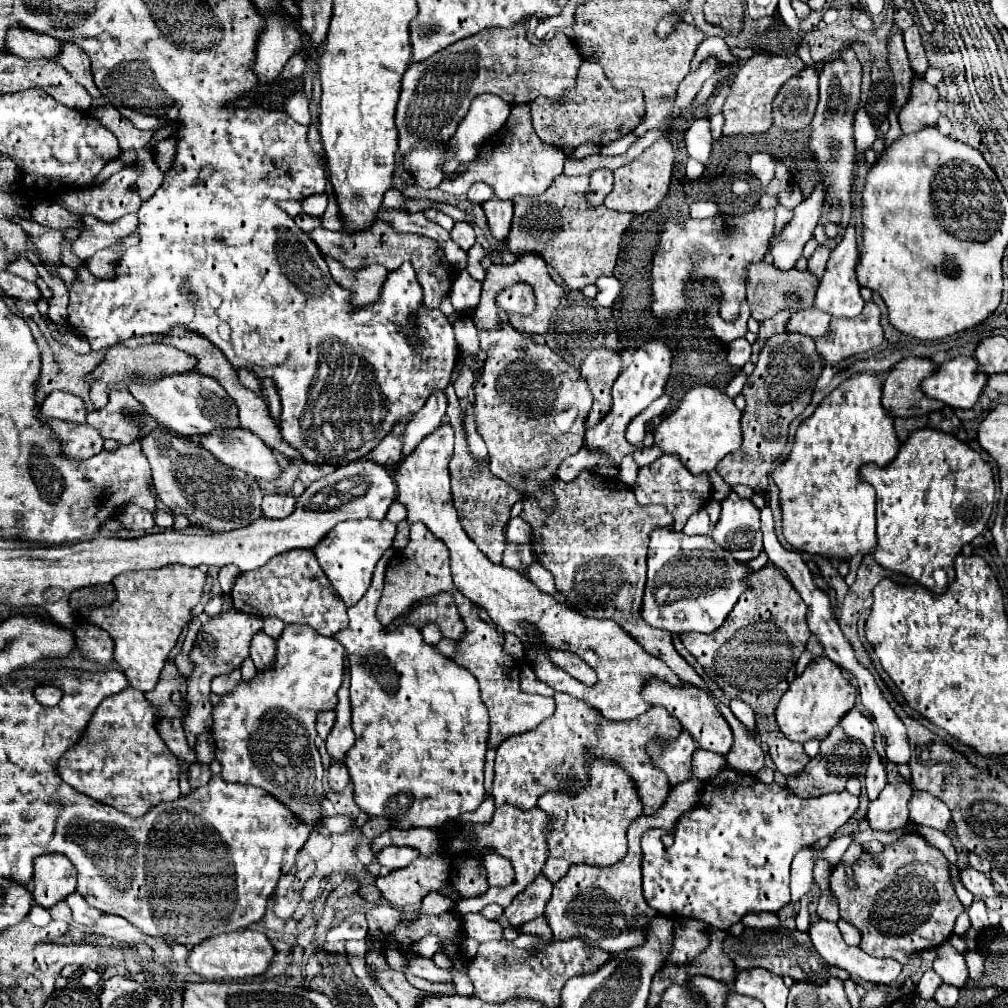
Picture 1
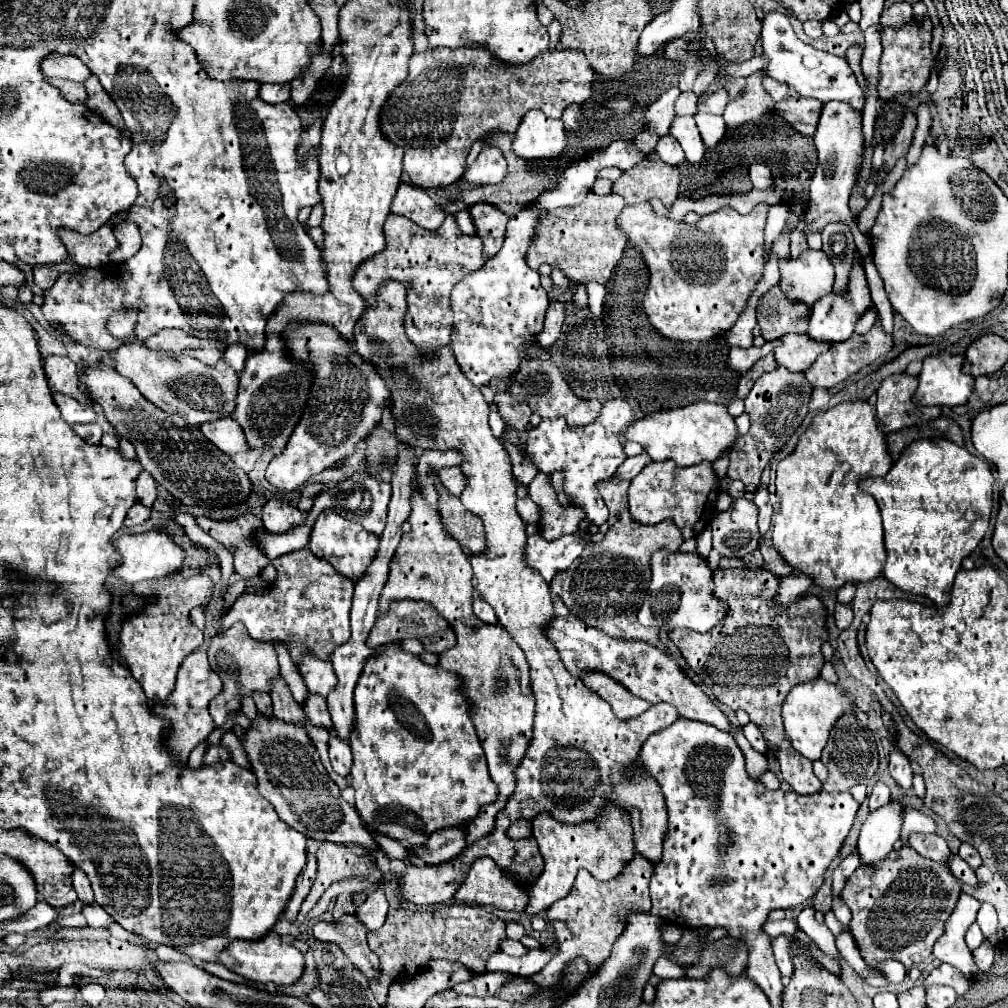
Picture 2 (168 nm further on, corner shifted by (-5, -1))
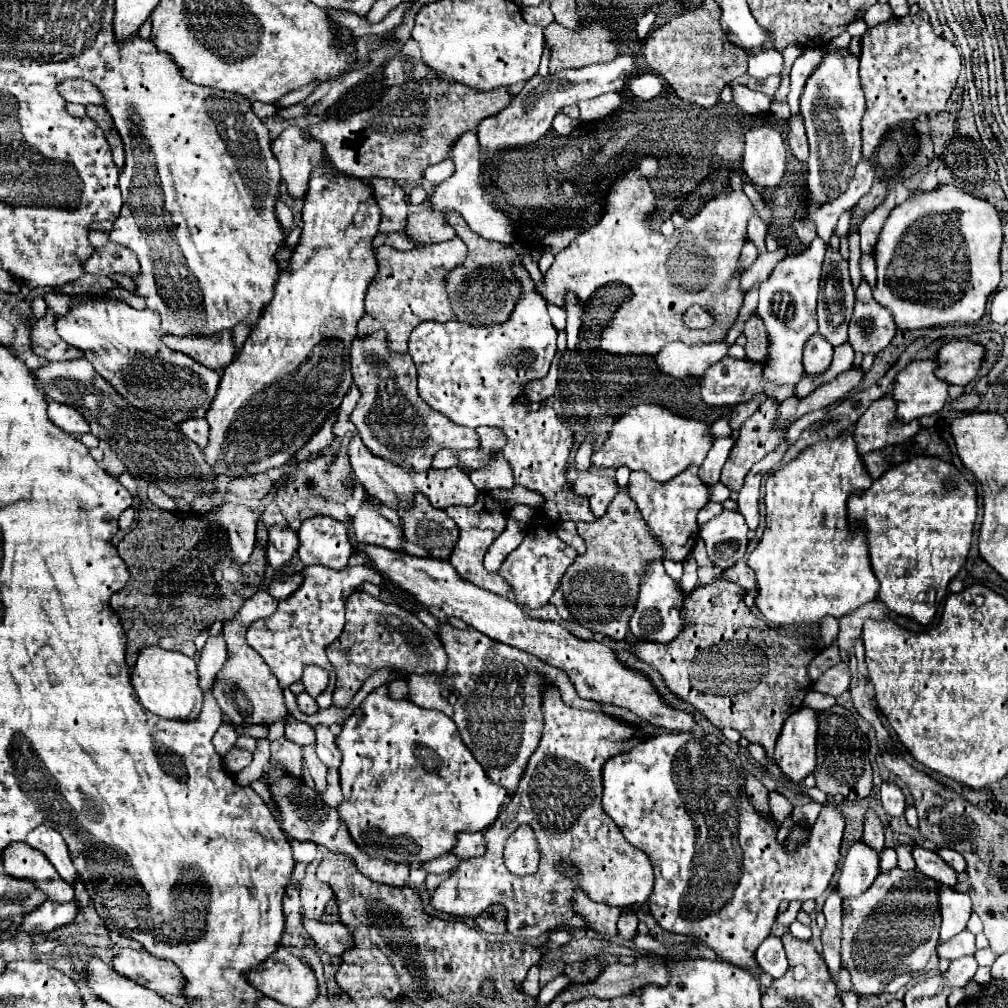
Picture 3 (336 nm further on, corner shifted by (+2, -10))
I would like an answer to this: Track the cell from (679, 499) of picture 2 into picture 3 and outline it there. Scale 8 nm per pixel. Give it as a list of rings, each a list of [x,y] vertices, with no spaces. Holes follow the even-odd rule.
[[[697,466],[687,468],[667,482],[655,482],[645,472],[631,472],[627,492],[643,514],[643,520],[649,524],[653,536],[657,536],[665,546],[665,558],[683,562],[691,554],[699,536],[697,512],[709,502],[709,488],[699,480]]]

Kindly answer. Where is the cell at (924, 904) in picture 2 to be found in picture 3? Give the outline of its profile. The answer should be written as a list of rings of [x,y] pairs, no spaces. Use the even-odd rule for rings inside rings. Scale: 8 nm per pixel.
[[[893,868],[889,872],[881,872],[877,880],[857,898],[843,900],[843,938],[841,938],[841,962],[849,968],[853,978],[853,992],[859,996],[881,994],[883,986],[891,982],[895,976],[907,972],[919,972],[927,966],[929,958],[937,952],[939,944],[939,926],[941,926],[941,910],[939,910],[939,890],[941,884],[919,870],[901,870]]]

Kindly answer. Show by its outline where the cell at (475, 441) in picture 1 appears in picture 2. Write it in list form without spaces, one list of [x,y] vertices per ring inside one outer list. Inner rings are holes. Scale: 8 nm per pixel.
[[[398,281],[384,283],[378,291],[376,305],[368,307],[356,323],[354,347],[362,359],[380,367],[380,375],[384,375],[392,387],[390,413],[396,421],[394,435],[400,443],[412,443],[412,447],[422,451],[458,447],[466,453],[466,461],[460,469],[466,473],[468,485],[460,501],[468,511],[482,519],[488,543],[482,553],[470,555],[468,559],[474,569],[480,597],[492,605],[500,625],[528,659],[532,691],[536,697],[536,719],[534,739],[516,769],[516,791],[510,795],[506,807],[496,815],[496,825],[490,835],[472,843],[464,855],[452,861],[438,865],[408,865],[400,883],[402,893],[406,901],[416,905],[452,901],[456,887],[460,887],[464,875],[468,875],[468,867],[472,867],[472,863],[480,857],[494,859],[500,871],[520,875],[518,885],[528,891],[528,887],[540,877],[544,859],[538,845],[518,845],[518,841],[508,839],[506,829],[520,819],[532,821],[540,813],[550,813],[554,819],[564,823],[596,819],[604,809],[604,803],[616,803],[616,807],[624,807],[624,811],[628,811],[634,833],[634,855],[642,855],[652,865],[658,865],[662,858],[668,817],[662,791],[646,773],[626,779],[624,767],[636,763],[642,743],[652,733],[672,725],[680,715],[676,707],[658,703],[636,719],[622,721],[612,713],[604,699],[592,693],[580,679],[566,671],[564,663],[560,663],[560,655],[556,655],[556,649],[544,637],[544,627],[554,617],[550,587],[524,563],[526,525],[516,511],[516,481],[512,477],[508,451],[492,435],[488,425],[488,403],[480,389],[462,375],[448,345],[442,347],[440,355],[430,361],[420,357],[416,345],[412,345],[404,335],[404,315],[406,289],[400,287]],[[392,371],[404,371],[410,379],[416,379],[418,389],[396,387]]]

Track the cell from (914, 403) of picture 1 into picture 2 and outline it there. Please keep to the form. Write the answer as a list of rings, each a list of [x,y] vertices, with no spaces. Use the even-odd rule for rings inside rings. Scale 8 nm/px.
[[[906,373],[886,377],[876,391],[876,419],[882,433],[922,425],[940,415],[940,407],[920,407],[912,403],[918,379]]]

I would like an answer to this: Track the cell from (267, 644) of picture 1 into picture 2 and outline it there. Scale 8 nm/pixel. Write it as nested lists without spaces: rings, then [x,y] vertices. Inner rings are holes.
[[[282,677],[272,681],[270,697],[274,703],[274,717],[278,721],[292,723],[292,725],[304,725],[306,723],[306,715],[304,715],[302,707],[296,705],[296,701],[292,699],[292,693],[288,691],[288,685],[284,683]]]

